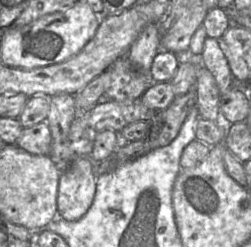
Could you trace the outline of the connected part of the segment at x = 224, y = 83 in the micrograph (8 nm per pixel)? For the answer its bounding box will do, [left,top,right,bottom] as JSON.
[201,37,235,94]

